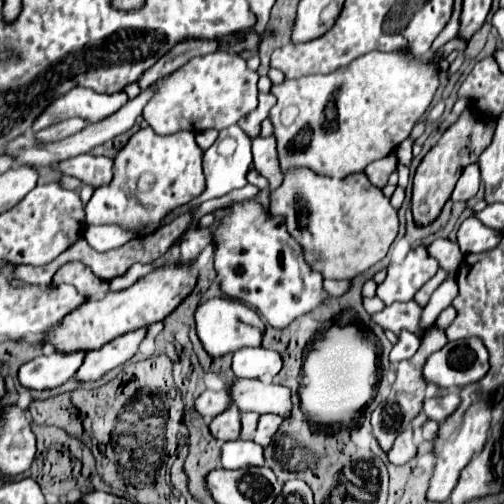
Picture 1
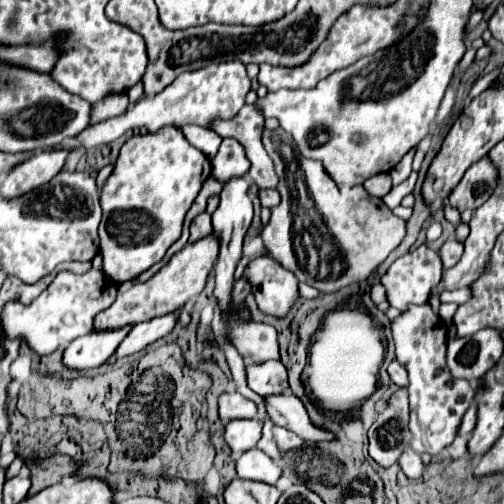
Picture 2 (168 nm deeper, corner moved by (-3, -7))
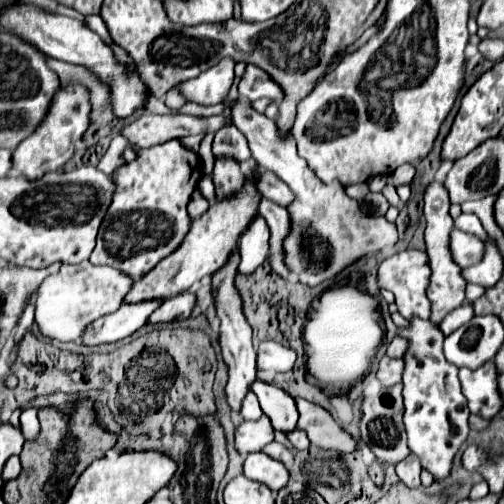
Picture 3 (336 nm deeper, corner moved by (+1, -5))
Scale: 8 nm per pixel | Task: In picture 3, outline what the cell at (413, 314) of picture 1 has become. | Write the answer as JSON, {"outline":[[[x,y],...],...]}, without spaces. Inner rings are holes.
{"outline":[[[413,319],[411,327],[399,329],[399,335],[409,339],[405,353],[403,373],[403,397],[405,397],[405,431],[409,437],[409,449],[421,459],[435,481],[445,481],[451,475],[453,457],[467,441],[469,435],[469,409],[467,399],[461,393],[457,367],[449,365],[443,355],[443,333],[425,319]]]}

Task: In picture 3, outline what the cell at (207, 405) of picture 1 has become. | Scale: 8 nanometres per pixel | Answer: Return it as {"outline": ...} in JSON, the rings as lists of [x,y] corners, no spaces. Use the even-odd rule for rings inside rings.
{"outline":[[[251,391],[245,401],[243,401],[243,407],[241,407],[241,415],[243,419],[247,421],[257,421],[263,413],[261,413],[261,407],[259,407],[259,401],[257,401],[257,395]]]}

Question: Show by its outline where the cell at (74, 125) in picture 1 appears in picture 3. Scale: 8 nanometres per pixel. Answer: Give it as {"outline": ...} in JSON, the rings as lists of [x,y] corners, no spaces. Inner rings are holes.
{"outline":[[[223,59],[215,67],[207,69],[195,79],[189,79],[181,83],[181,91],[187,97],[187,101],[195,101],[201,105],[215,105],[225,99],[233,85],[233,59]]]}

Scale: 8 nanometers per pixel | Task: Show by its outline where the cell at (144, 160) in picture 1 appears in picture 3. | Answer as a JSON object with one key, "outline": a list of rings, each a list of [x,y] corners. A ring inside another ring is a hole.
{"outline":[[[177,139],[149,149],[137,149],[137,159],[115,171],[117,191],[101,223],[97,247],[89,261],[93,265],[117,267],[133,279],[139,279],[163,257],[171,255],[191,227],[187,201],[197,187],[197,179],[191,173],[201,173],[201,159]]]}

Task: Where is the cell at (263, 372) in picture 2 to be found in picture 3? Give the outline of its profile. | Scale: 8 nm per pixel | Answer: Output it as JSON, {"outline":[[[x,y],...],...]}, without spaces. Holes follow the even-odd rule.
{"outline":[[[257,379],[253,383],[251,391],[259,397],[261,409],[269,417],[275,431],[281,431],[281,433],[295,431],[295,427],[297,427],[297,407],[295,407],[295,399],[289,393],[285,393],[277,385],[263,383],[261,379]]]}

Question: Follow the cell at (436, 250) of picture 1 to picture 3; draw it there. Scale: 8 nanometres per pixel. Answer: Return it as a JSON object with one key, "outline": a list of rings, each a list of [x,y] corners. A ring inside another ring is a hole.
{"outline":[[[453,229],[451,253],[453,253],[453,261],[465,269],[465,267],[471,267],[477,261],[481,261],[481,257],[485,255],[485,243],[479,237]]]}

